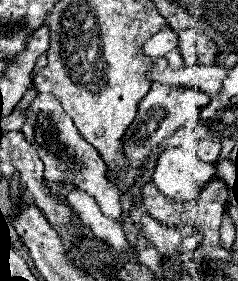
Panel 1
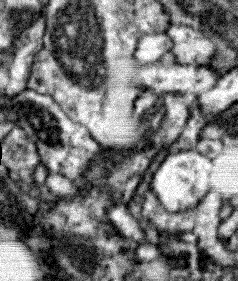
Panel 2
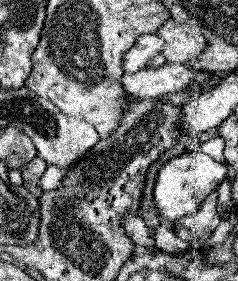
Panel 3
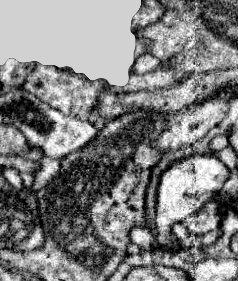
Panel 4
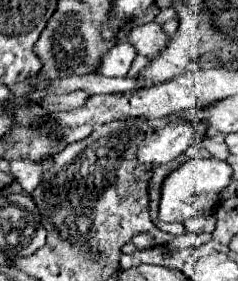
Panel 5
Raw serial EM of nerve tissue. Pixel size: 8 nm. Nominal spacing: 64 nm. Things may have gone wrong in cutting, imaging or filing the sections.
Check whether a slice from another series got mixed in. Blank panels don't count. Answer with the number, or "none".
none

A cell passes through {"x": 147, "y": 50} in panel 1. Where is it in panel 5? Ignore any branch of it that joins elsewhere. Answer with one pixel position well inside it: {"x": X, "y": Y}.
{"x": 116, "y": 62}

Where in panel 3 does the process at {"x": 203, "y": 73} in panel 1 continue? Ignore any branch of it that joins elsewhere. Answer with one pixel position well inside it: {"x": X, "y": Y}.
{"x": 148, "y": 83}

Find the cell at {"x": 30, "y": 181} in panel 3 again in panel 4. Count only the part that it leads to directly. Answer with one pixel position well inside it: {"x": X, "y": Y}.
{"x": 26, "y": 169}

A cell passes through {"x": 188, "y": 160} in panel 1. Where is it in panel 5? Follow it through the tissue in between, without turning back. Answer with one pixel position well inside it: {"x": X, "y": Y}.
{"x": 194, "y": 188}

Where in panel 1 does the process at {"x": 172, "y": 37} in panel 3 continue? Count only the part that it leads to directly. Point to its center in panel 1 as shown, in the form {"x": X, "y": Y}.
{"x": 196, "y": 49}

